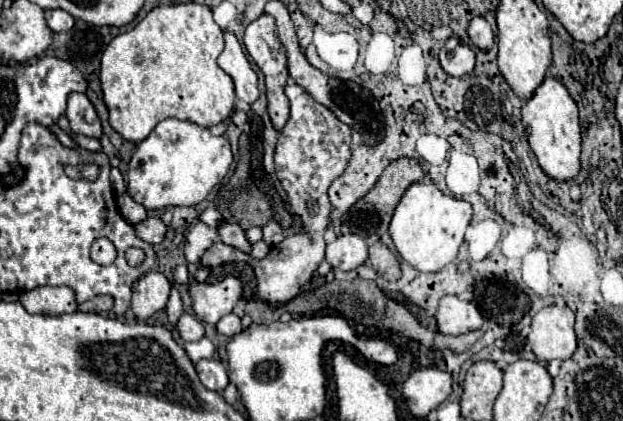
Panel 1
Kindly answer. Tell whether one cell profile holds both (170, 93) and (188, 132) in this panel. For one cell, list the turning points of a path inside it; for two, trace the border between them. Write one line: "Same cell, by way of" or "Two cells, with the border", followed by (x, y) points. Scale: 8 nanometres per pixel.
Two cells, with the border (136, 143), (147, 138), (153, 131), (153, 128), (161, 120), (165, 120), (168, 117), (194, 122), (199, 124), (199, 126), (213, 129)

